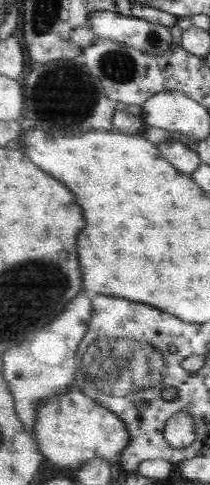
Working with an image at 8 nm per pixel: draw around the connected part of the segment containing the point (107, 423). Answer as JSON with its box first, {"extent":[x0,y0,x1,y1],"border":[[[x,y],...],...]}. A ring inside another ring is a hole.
{"extent":[35,385,129,468],"border":[[[74,385],[64,397],[49,398],[37,412],[35,440],[44,458],[59,468],[78,468],[95,458],[108,460],[113,467],[129,444],[128,426],[109,409],[85,396]]]}

